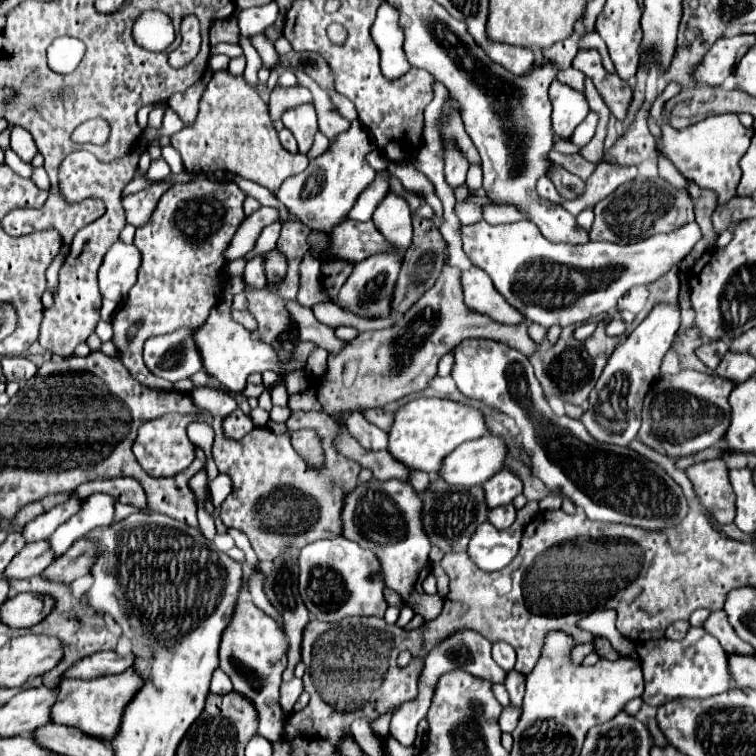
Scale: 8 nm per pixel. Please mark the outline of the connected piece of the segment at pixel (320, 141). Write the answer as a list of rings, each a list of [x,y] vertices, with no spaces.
[[[318,133],[318,135],[316,135],[316,139],[314,139],[314,145],[310,147],[310,151],[308,151],[306,155],[308,155],[310,159],[314,159],[314,157],[322,155],[322,153],[328,149],[328,145],[330,145],[330,143],[328,143],[328,139],[326,139],[322,133]]]

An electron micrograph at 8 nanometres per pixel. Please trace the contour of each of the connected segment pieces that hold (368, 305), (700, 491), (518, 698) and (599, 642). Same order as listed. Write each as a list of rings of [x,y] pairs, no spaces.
[[[378,253],[372,255],[364,261],[360,261],[348,281],[342,285],[336,305],[366,319],[378,319],[378,317],[388,317],[390,315],[390,295],[394,293],[398,271],[402,265],[402,255],[400,253]]]
[[[724,459],[694,463],[686,469],[686,475],[692,481],[704,509],[710,511],[718,523],[732,523],[734,491],[728,481],[728,467]]]
[[[508,671],[508,675],[506,675],[506,689],[508,689],[508,693],[510,693],[510,703],[512,705],[522,705],[522,697],[524,697],[524,681],[526,681],[526,677],[522,675],[522,673],[518,673],[518,671]]]
[[[596,637],[594,645],[596,645],[596,653],[598,653],[600,657],[606,657],[606,659],[620,659],[618,651],[614,651],[614,649],[612,649],[612,645],[610,645],[610,641],[608,641],[608,639]]]

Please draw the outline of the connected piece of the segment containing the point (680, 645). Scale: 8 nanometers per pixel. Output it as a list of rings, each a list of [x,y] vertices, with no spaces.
[[[690,627],[688,635],[680,641],[656,639],[640,643],[636,649],[642,659],[642,671],[646,681],[642,699],[648,705],[658,707],[676,697],[706,699],[732,687],[732,675],[728,671],[728,655],[726,651],[722,651],[718,639],[710,637],[702,627]]]

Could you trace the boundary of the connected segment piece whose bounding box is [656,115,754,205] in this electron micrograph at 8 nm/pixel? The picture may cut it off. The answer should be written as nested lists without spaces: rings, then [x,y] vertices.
[[[712,115],[704,121],[690,125],[682,131],[670,127],[668,119],[662,117],[660,123],[662,135],[656,143],[656,151],[672,161],[672,165],[680,171],[680,175],[688,181],[694,181],[700,189],[710,189],[718,195],[718,203],[724,205],[732,197],[736,197],[736,187],[740,183],[740,157],[746,153],[754,129],[742,127],[738,115]]]

